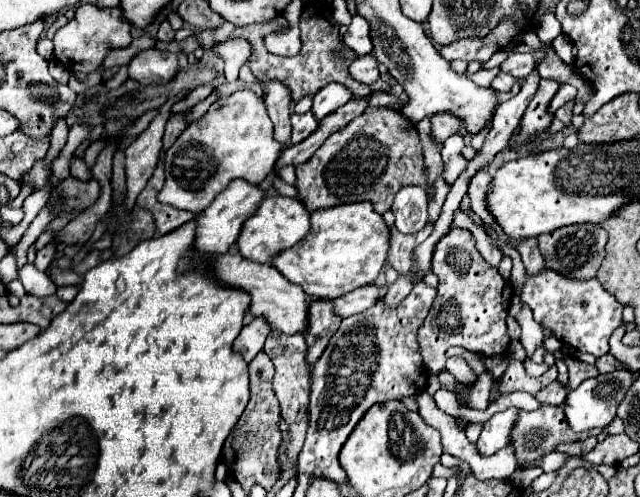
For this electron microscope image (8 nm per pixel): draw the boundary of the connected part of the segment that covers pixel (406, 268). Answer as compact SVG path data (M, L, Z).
M425 224L423 230L415 232L415 234L401 234L395 228L391 228L391 246L389 246L389 258L387 264L393 266L399 274L407 274L413 276L413 268L415 268L415 248L431 234L433 224Z

